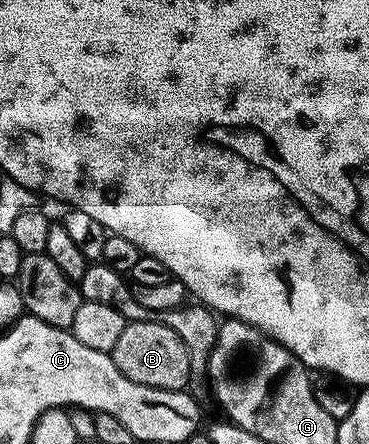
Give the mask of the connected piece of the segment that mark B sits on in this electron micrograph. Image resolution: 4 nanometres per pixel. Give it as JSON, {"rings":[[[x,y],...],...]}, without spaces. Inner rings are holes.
{"rings":[[[157,320],[129,321],[124,326],[124,334],[120,334],[116,341],[112,355],[114,364],[120,374],[124,374],[124,378],[132,378],[132,382],[140,382],[144,386],[180,392],[190,380],[190,351],[184,342],[180,342],[176,333]]]}

